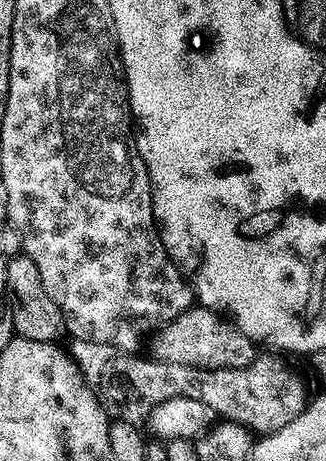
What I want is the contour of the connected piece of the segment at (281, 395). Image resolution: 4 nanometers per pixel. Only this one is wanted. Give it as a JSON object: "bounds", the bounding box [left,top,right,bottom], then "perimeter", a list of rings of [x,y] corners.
{"bounds":[69,339,306,436],"perimeter":[[[74,339],[69,353],[87,386],[96,396],[102,410],[110,419],[140,425],[159,404],[183,397],[202,401],[212,408],[218,417],[228,423],[244,426],[262,436],[284,427],[303,411],[306,396],[300,380],[287,370],[279,358],[267,354],[258,355],[254,361],[237,369],[201,369],[195,365],[143,358],[141,354],[97,344],[96,341]]]}

